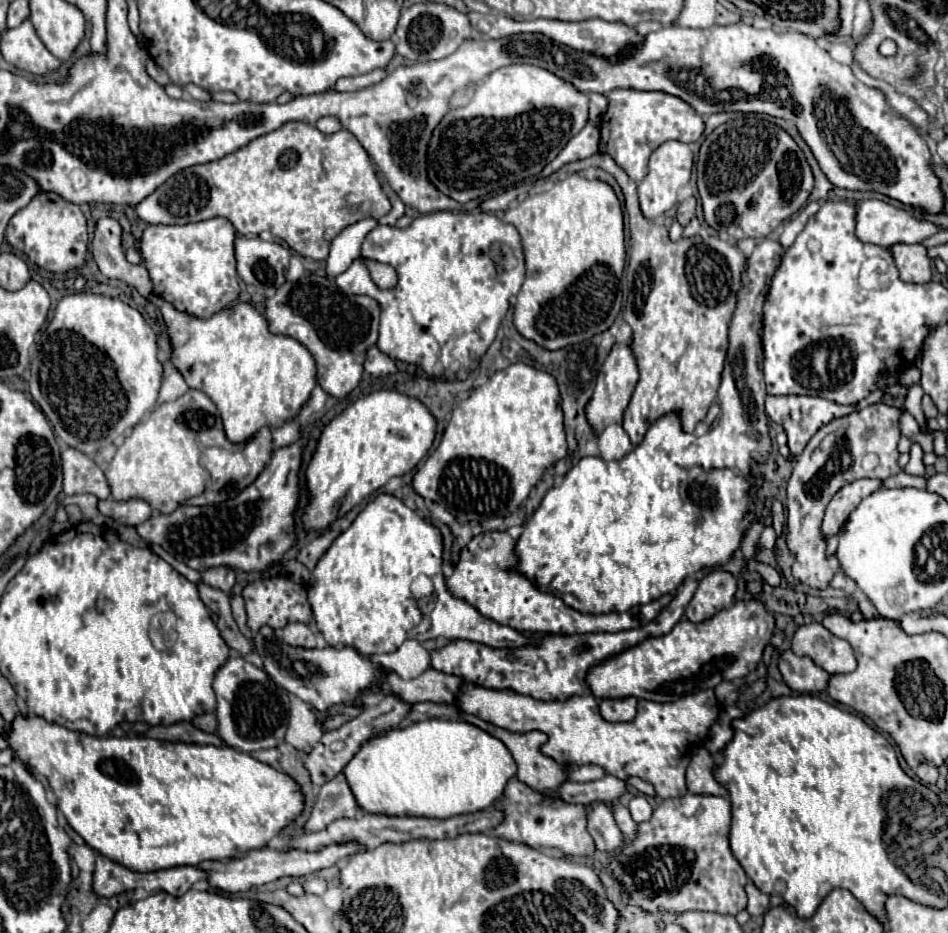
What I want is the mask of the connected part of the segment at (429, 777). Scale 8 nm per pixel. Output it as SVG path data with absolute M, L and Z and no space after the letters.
M418 721L406 729L390 729L382 737L370 739L360 747L352 761L344 767L346 781L362 811L388 817L430 817L448 819L464 813L476 813L492 807L502 795L512 777L516 763L510 751L496 737L466 723L466 721Z

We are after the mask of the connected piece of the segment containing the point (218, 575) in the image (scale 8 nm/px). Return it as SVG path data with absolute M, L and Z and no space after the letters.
M212 567L212 569L206 569L202 573L202 579L206 585L214 587L214 589L220 589L224 593L230 593L232 585L234 585L234 569L230 567Z

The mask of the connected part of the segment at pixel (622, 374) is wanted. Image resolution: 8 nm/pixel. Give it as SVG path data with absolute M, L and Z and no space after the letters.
M616 343L598 373L594 397L590 399L590 405L586 407L586 417L596 433L602 433L608 425L622 421L622 413L630 403L630 397L634 393L636 383L638 383L638 363L636 363L636 355L634 355L632 347L630 347L630 343L628 345Z

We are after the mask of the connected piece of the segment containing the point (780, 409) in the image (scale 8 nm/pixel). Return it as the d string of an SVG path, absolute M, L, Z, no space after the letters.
M766 397L766 413L774 423L784 427L792 455L800 455L802 449L806 447L806 443L812 439L812 435L820 427L824 427L832 419L844 417L852 411L854 411L854 405L840 405L840 403L834 403L824 397Z

